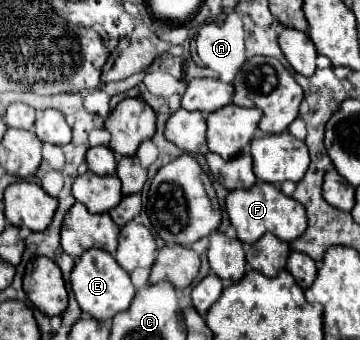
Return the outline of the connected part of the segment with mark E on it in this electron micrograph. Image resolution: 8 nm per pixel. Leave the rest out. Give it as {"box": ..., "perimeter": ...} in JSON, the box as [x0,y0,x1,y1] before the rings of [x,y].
{"box":[71,248,135,320],"perimeter":[[[91,248],[87,250],[75,264],[73,272],[71,272],[71,290],[75,294],[75,300],[79,304],[79,308],[83,312],[89,312],[95,320],[111,320],[117,312],[127,310],[127,306],[131,304],[133,296],[135,296],[135,288],[131,284],[129,274],[117,264],[117,260],[99,250],[99,248]]]}

